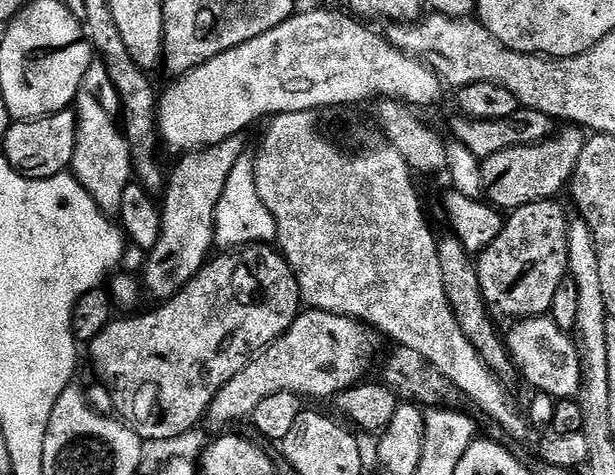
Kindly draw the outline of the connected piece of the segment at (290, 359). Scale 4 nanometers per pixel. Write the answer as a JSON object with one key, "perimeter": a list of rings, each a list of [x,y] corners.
{"perimeter":[[[305,308],[297,313],[294,323],[286,332],[274,342],[270,347],[266,347],[259,355],[253,357],[218,395],[210,403],[206,414],[207,424],[212,424],[216,431],[224,431],[227,425],[232,425],[235,421],[251,418],[254,407],[262,403],[269,395],[278,395],[278,391],[290,391],[296,393],[302,399],[308,397],[328,397],[335,399],[344,389],[352,389],[355,385],[361,384],[364,377],[372,369],[372,364],[376,361],[376,356],[380,353],[381,334],[371,325],[366,325],[362,321],[357,321],[355,317],[347,317],[341,313],[331,313],[321,309]]]}

